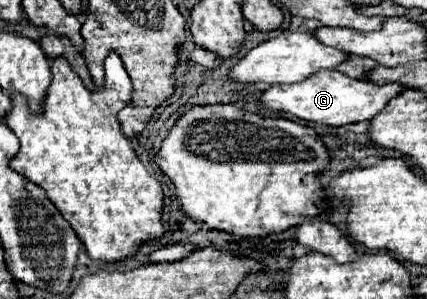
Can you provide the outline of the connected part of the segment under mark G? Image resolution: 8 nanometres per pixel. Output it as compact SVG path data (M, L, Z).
M319 71L311 77L307 77L301 83L293 85L273 85L271 89L261 93L261 107L267 111L281 111L291 113L297 119L323 123L331 127L341 127L347 123L359 123L369 121L375 117L389 99L403 93L407 87L399 83L387 83L387 85L375 85L371 81L359 81L351 79L339 71Z

